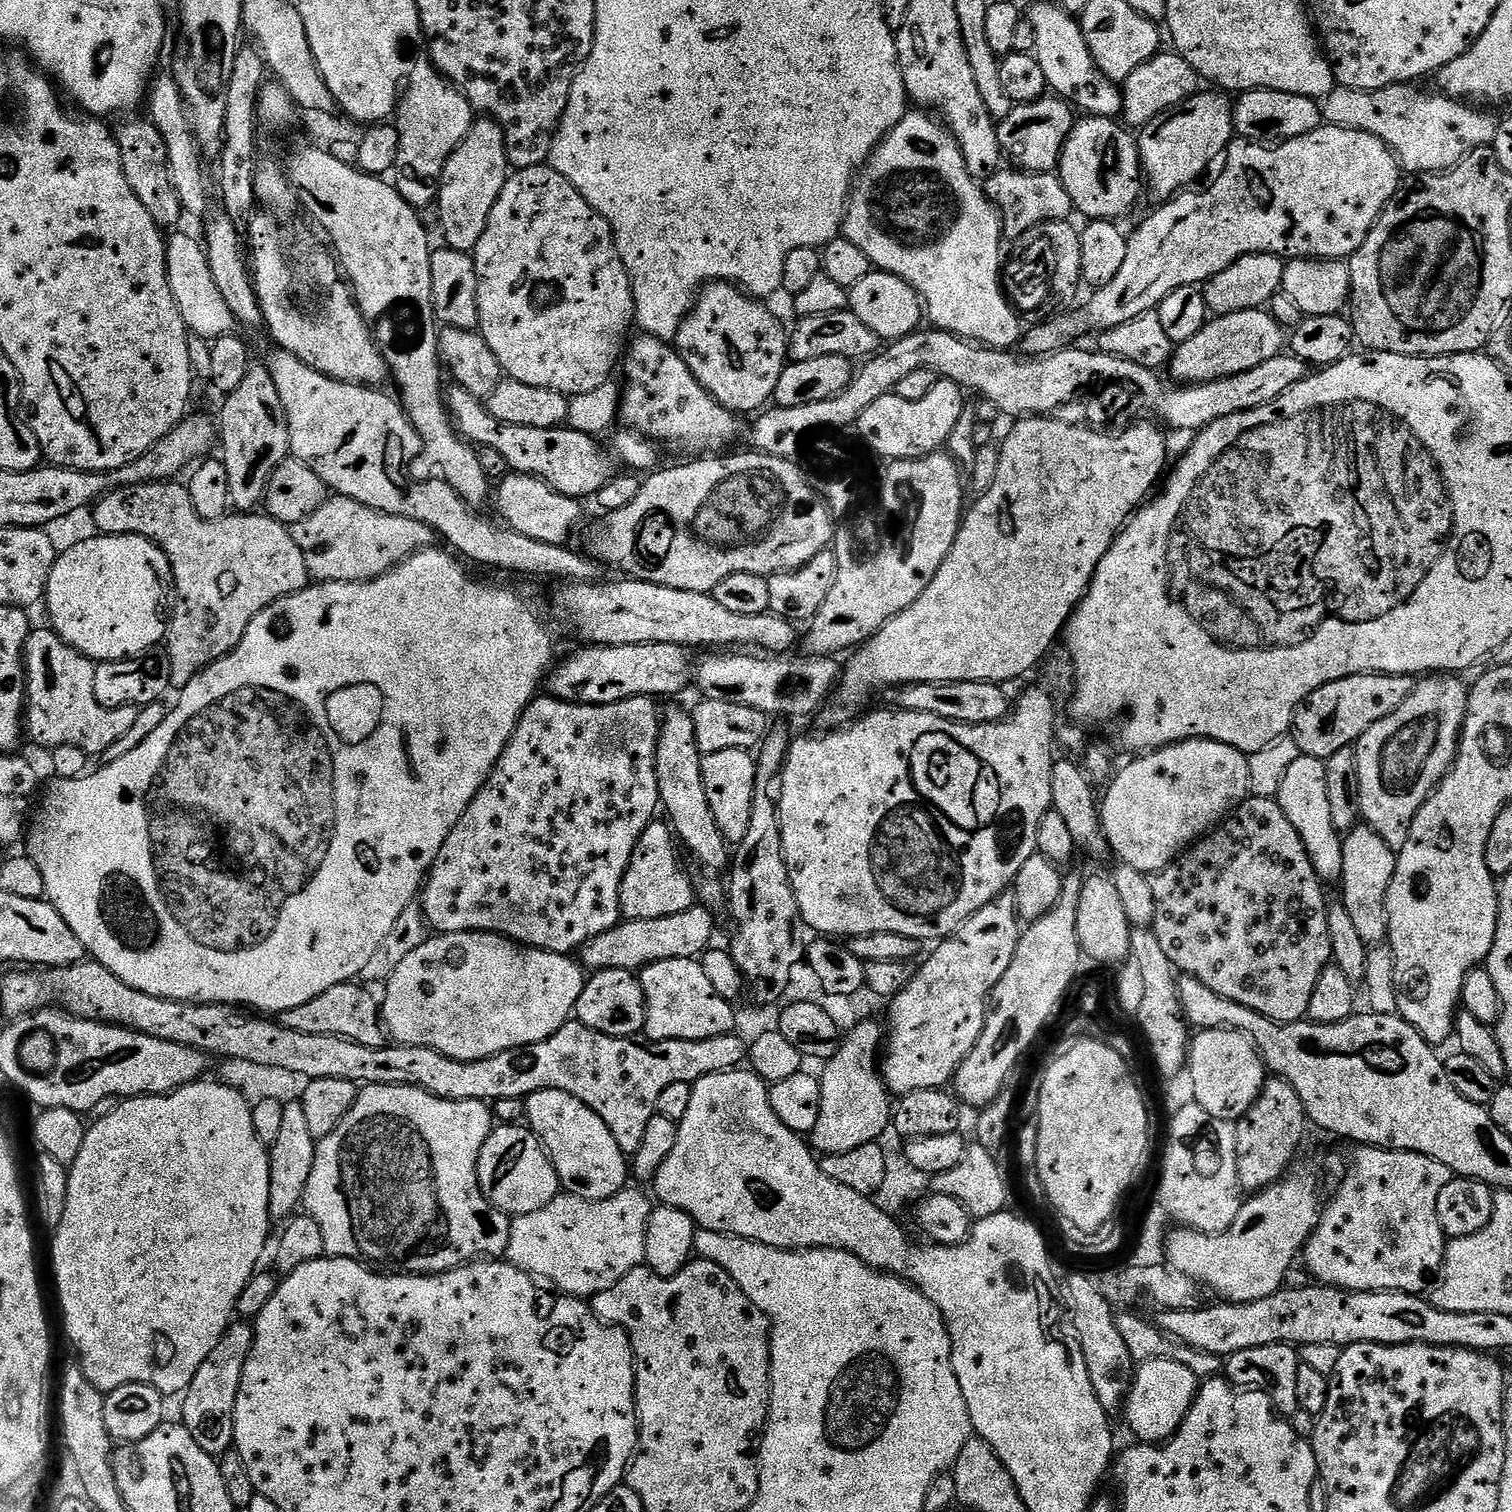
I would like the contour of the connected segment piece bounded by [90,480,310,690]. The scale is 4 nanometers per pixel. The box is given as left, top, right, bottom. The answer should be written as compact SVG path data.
M155 480L149 484L115 488L96 501L90 515L96 523L97 533L141 536L151 544L157 544L166 554L172 567L174 585L166 651L170 658L171 687L179 690L186 687L203 668L233 652L238 642L242 642L246 626L250 626L252 619L266 610L266 606L309 587L310 577L306 558L302 558L302 550L298 550L298 542L294 542L289 525L279 524L267 514L229 514L220 520L207 520L194 510L187 487L176 483L180 482Z

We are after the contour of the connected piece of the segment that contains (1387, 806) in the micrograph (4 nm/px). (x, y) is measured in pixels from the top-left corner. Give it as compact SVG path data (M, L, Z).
M1429 675L1417 683L1410 698L1406 698L1406 702L1402 702L1394 714L1386 714L1382 722L1374 722L1374 726L1370 726L1370 730L1366 730L1366 734L1362 734L1354 745L1363 823L1377 832L1382 842L1393 850L1406 846L1412 819L1452 769L1460 748L1460 731L1468 709L1468 694L1469 689L1459 675Z

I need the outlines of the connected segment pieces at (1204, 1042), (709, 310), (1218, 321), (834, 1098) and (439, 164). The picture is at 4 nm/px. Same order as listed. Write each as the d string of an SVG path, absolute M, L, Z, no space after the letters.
M1230 1028L1197 1031L1194 1042L1188 1046L1188 1064L1197 1064L1196 1077L1192 1080L1191 1099L1214 1118L1233 1122L1239 1120L1252 1109L1258 1094L1264 1088L1264 1061L1256 1051L1256 1045L1243 1032L1234 1032Z
M713 282L699 293L698 299L685 316L674 341L676 351L680 353L686 366L690 366L690 374L698 378L701 386L719 404L737 414L759 413L775 397L778 378L789 359L789 333L780 325L779 318L764 304L767 303L741 290L735 283Z
M1255 308L1242 310L1234 314L1216 316L1209 319L1194 338L1175 345L1170 361L1171 379L1185 384L1205 384L1211 380L1221 380L1254 366L1262 366L1270 358L1281 355L1286 344L1286 332L1279 322L1272 317L1271 311Z
M864 1020L852 1029L840 1041L838 1054L823 1065L824 1072L819 1073L820 1089L822 1090L822 1110L818 1110L818 1126L810 1134L810 1144L817 1153L847 1154L849 1150L858 1150L858 1146L875 1144L884 1131L889 1131L894 1111L894 1100L882 1075L882 1045L886 1040L886 1032L876 1020Z
M421 58L412 68L412 77L408 80L408 89L400 100L400 109L396 112L394 123L400 132L398 138L398 158L394 169L394 183L396 188L406 198L406 202L413 208L423 209L423 204L428 204L437 199L440 175L458 142L466 138L474 119L472 103L460 93L460 89L454 84L449 84L442 73L427 59Z

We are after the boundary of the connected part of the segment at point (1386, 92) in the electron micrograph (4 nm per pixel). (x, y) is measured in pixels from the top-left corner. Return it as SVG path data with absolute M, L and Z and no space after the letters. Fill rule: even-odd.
M1415 83L1395 84L1373 92L1338 86L1324 97L1322 116L1339 128L1357 128L1374 134L1392 149L1401 169L1408 174L1447 172L1474 154L1474 150L1495 145L1500 120L1488 113L1491 111L1478 112L1471 103L1432 92L1423 92Z

